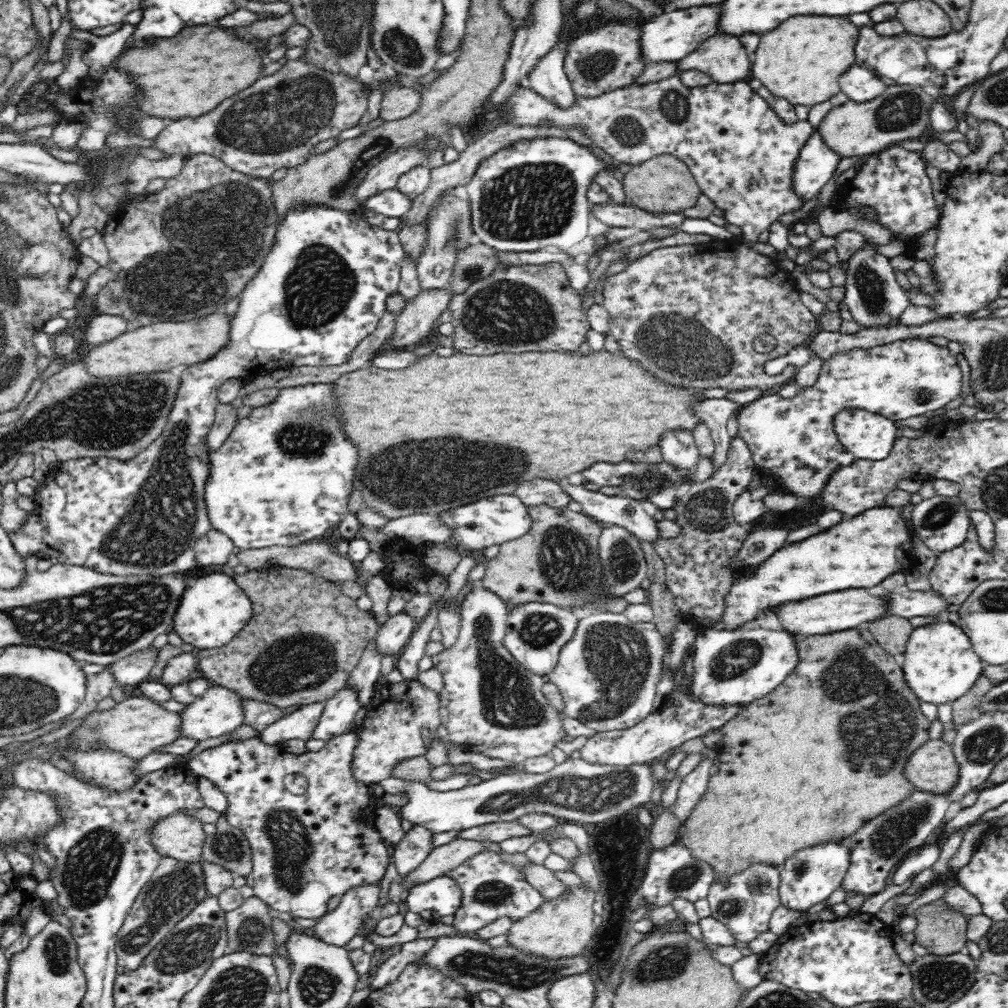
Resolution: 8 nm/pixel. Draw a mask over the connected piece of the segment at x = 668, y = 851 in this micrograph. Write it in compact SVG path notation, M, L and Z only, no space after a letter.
M677 840L667 847L654 849L650 853L647 869L638 890L646 897L648 903L653 904L650 907L650 909L652 909L655 906L669 904L670 900L677 896L684 897L693 903L696 902L696 900L700 900L700 898L707 898L709 888L714 881L714 867L706 863L706 861L694 857L692 851L690 851L688 847L680 844Z

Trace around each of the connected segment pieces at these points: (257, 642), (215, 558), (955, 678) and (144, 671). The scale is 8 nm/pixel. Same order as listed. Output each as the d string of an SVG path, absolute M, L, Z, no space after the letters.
M282 565L235 575L233 580L251 602L251 617L231 642L220 648L197 650L197 674L236 692L241 698L265 702L278 708L324 703L350 678L367 642L377 634L379 624L371 611L360 610L356 600L345 596L337 584L304 569Z
M213 529L206 536L202 536L194 546L199 568L227 563L234 547L234 541L228 535Z
M946 619L930 626L914 628L904 656L901 669L906 686L920 703L935 704L937 707L940 704L958 701L974 686L983 672L980 664L982 660L974 652L968 636L957 624Z
M149 647L108 665L108 672L118 686L137 686L142 681L148 680L156 657Z

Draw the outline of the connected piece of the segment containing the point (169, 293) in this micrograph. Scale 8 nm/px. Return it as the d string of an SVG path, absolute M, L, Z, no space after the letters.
M196 154L187 157L180 174L167 179L167 184L163 189L153 194L133 195L133 198L125 203L123 208L118 208L117 211L110 214L109 221L102 233L109 252L107 267L115 274L115 277L97 294L95 306L102 314L122 317L130 330L160 322L186 322L220 312L226 302L239 296L243 286L258 272L266 253L276 244L275 236L280 213L272 199L270 183L270 180L238 172L212 156Z

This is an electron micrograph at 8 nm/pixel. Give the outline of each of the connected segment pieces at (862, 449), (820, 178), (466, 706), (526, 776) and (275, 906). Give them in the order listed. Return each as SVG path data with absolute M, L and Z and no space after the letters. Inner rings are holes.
M858 408L837 412L833 429L842 447L858 460L884 460L898 436L895 421Z
M815 131L795 160L790 175L790 190L801 202L810 202L832 178L839 161L839 156L821 141Z
M480 585L474 586L462 602L459 637L456 644L452 648L444 649L431 656L431 661L432 666L443 676L444 686L439 692L439 713L441 725L448 732L447 738L453 743L468 746L468 748L476 746L478 753L490 754L492 750L506 746L508 748L506 760L514 762L513 766L521 767L526 758L550 754L552 748L560 744L560 740L566 733L559 723L558 712L548 705L548 701L540 691L544 684L542 677L518 664L518 661L503 645L510 607L494 592Z
M567 755L564 762L556 764L550 772L544 774L532 774L524 770L512 775L500 775L488 781L467 784L463 788L448 790L444 792L428 789L424 783L418 781L406 781L399 778L388 777L380 782L386 793L396 793L405 790L408 793L408 800L399 806L397 817L400 821L406 820L415 826L421 826L433 834L440 832L458 832L468 830L473 826L492 824L494 822L512 822L524 814L549 814L564 821L575 823L594 824L604 822L611 816L618 816L636 806L649 804L652 794L652 764L634 764L634 766L595 766L588 764L580 758L573 758Z
M357 732L345 733L327 741L320 751L300 754L288 752L281 744L266 744L258 737L240 742L227 741L202 751L187 763L194 775L208 779L226 795L228 810L225 817L244 833L251 848L254 894L277 913L290 912L295 917L315 921L328 912L326 906L332 896L344 895L352 887L364 883L383 882L388 851L370 822L372 814L379 808L378 799L368 792L368 785L354 780L351 775L358 735ZM292 774L301 774L308 779L307 791L300 796L283 790L284 778ZM355 811L368 818L367 828L356 823Z

